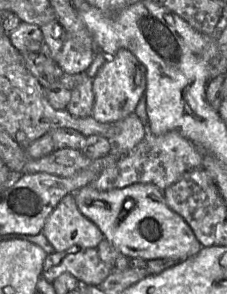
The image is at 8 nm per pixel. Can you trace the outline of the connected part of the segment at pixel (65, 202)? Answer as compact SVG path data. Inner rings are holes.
M74 194L64 196L47 218L42 234L55 252L97 248L104 239L99 227L79 210Z

